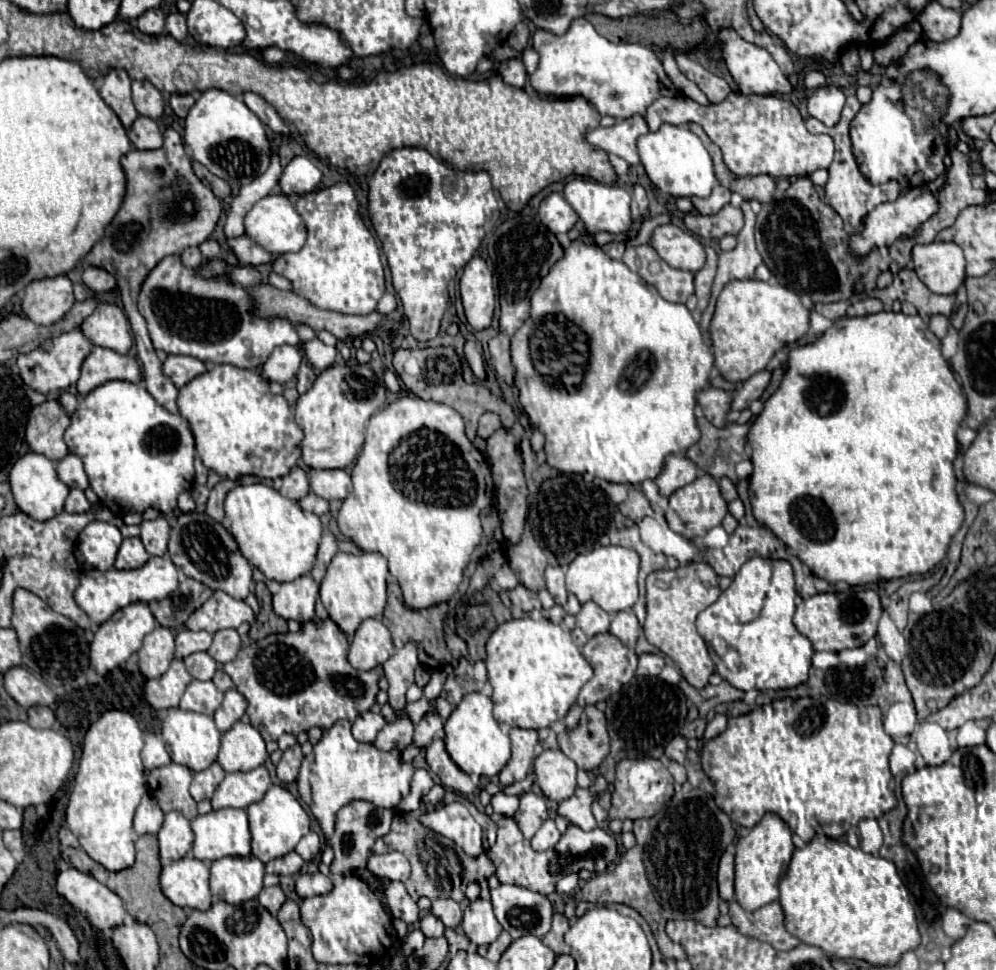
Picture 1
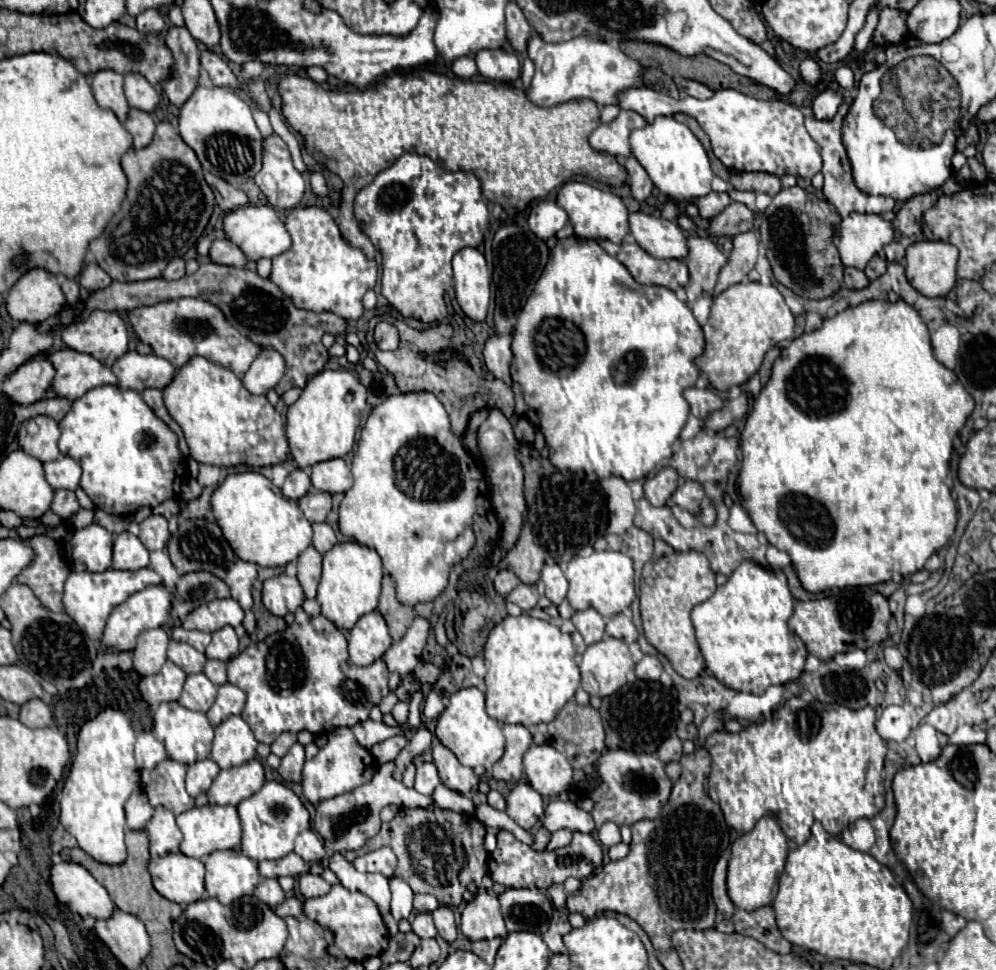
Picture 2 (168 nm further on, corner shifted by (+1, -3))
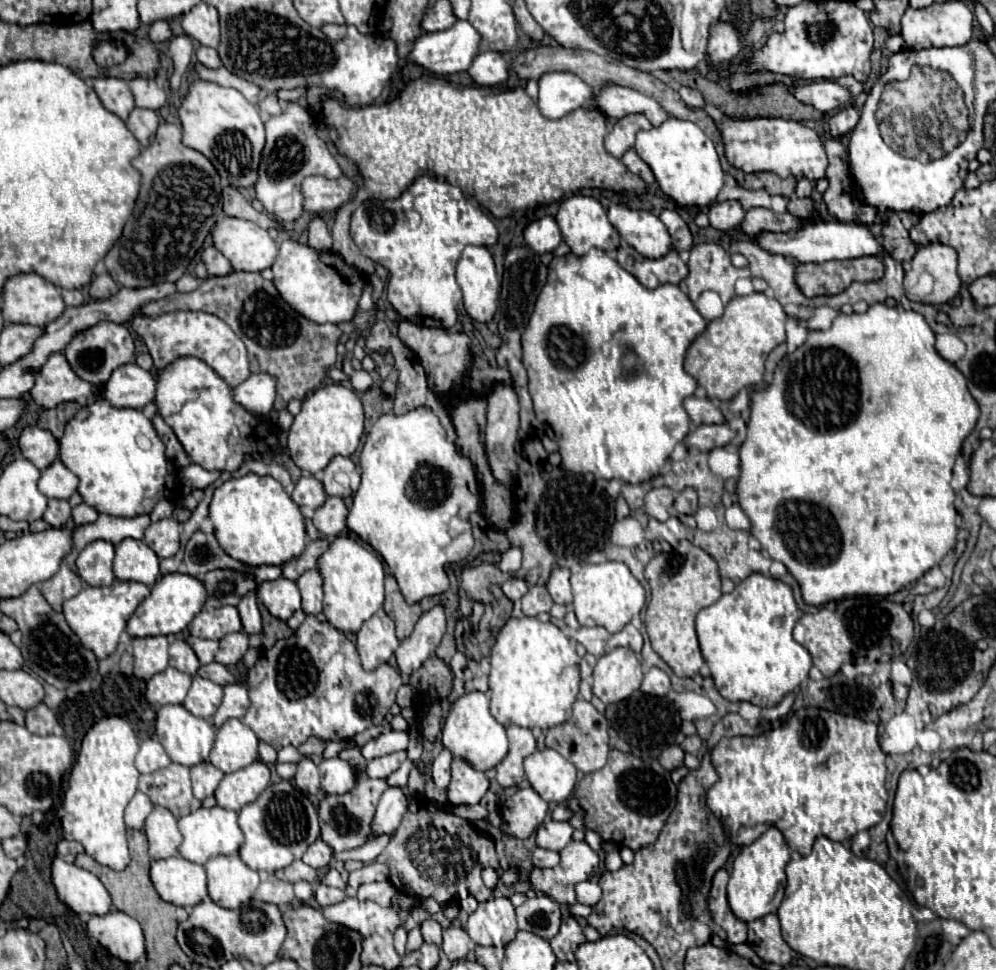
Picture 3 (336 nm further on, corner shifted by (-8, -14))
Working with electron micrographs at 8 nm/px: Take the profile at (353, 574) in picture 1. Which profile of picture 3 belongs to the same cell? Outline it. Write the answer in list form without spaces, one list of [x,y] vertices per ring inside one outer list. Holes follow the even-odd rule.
[[[349,536],[335,538],[329,548],[319,556],[317,568],[323,578],[323,614],[327,622],[337,630],[349,634],[357,632],[365,620],[369,620],[379,608],[383,608],[383,564],[379,556],[365,548],[359,540]]]

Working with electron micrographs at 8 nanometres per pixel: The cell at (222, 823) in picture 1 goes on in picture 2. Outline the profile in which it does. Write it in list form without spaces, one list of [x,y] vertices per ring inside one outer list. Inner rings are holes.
[[[204,805],[204,807],[194,807],[182,815],[176,817],[178,827],[184,835],[184,841],[180,845],[180,851],[188,857],[196,857],[202,859],[214,851],[220,849],[238,849],[240,847],[240,839],[242,839],[242,825],[240,825],[240,817],[236,813],[236,807],[232,805]]]

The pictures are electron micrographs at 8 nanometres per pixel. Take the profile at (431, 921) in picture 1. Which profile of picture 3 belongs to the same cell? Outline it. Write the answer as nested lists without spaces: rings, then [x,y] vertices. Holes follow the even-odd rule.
[[[427,918],[421,922],[421,934],[423,934],[425,942],[433,942],[433,944],[441,946],[441,932],[443,932],[443,928],[437,920]]]

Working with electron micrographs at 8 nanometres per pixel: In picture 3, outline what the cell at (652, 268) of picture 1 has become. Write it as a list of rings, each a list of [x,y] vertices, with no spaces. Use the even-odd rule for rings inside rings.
[[[621,244],[617,248],[617,262],[631,272],[645,288],[657,288],[661,284],[679,284],[687,276],[687,264],[675,250],[669,250],[663,258],[645,258],[635,248]]]

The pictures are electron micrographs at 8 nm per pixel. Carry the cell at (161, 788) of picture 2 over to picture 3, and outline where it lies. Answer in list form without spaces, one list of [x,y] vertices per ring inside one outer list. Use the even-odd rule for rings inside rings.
[[[171,762],[167,768],[139,778],[139,790],[145,792],[153,804],[167,808],[175,818],[201,808],[201,802],[191,792],[189,768]]]

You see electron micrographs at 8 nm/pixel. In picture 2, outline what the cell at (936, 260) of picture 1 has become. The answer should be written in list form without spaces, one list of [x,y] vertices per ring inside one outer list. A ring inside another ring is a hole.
[[[920,241],[906,249],[906,277],[926,297],[946,297],[956,285],[958,249],[944,241]]]

